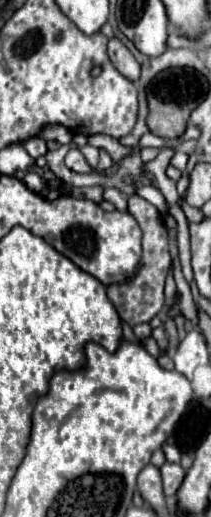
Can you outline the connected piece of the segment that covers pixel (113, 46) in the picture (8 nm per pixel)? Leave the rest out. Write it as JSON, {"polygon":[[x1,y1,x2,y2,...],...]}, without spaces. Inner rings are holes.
{"polygon":[[113,37,113,39,109,41,107,53,109,53,111,63,115,65,115,69,117,69,121,75,125,75,129,81,137,81,137,79,139,79,141,67,139,67,139,63,135,61,135,57,131,55,131,51,129,51,119,39]]}

